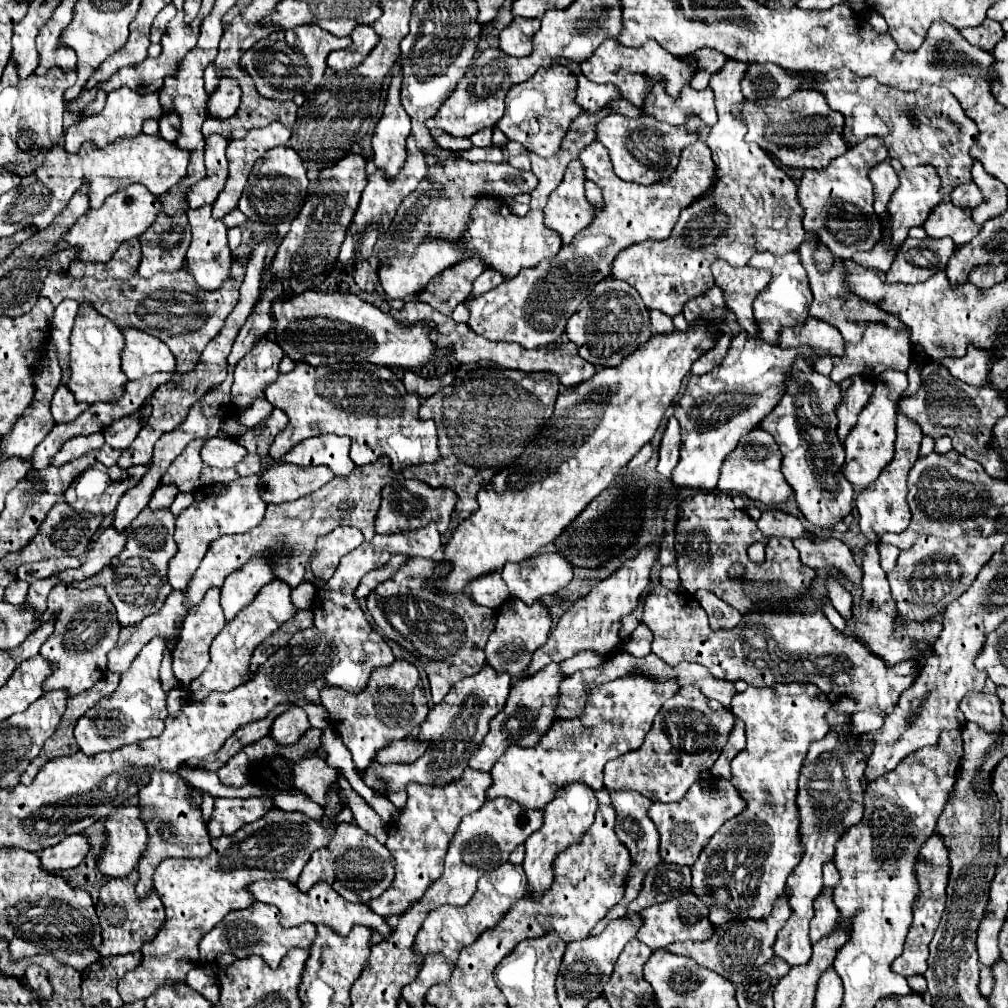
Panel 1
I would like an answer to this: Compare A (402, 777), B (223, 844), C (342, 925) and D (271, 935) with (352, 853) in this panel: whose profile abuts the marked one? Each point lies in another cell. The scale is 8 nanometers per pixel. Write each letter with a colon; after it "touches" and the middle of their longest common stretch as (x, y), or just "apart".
A: apart
B: touches (313, 852)
C: touches (333, 889)
D: apart

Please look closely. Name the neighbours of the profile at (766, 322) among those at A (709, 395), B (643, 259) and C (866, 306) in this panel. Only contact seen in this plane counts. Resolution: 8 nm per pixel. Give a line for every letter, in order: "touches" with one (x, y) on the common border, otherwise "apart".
A: touches (767, 342)
B: touches (770, 252)
C: touches (807, 281)

